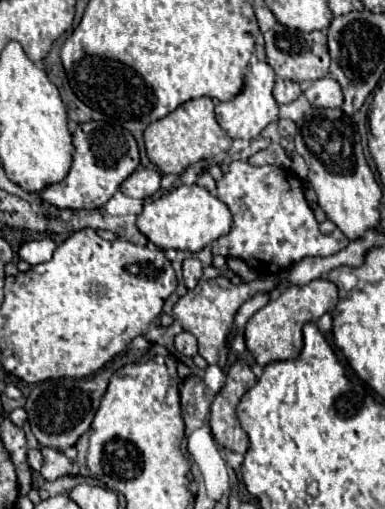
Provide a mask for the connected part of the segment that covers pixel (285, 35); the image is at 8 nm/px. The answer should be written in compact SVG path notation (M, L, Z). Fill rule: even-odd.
M276 23L268 33L264 33L264 39L266 39L268 65L276 71L278 77L302 83L302 81L316 81L316 79L322 79L328 75L330 57L328 57L324 33L320 33L320 31L300 33L296 29L290 29L290 27Z

